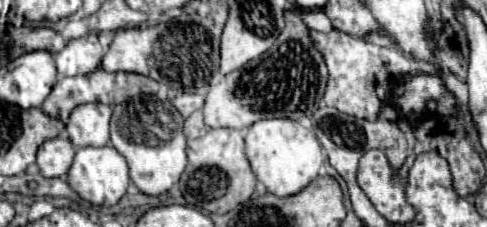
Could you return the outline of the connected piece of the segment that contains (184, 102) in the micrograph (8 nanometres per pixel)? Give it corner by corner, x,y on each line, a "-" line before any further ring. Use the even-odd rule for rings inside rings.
182,93
182,95
178,95
172,103
174,103
174,107
180,111
182,117
188,117
192,111
202,109
204,97
202,97
202,95
194,95
194,93

